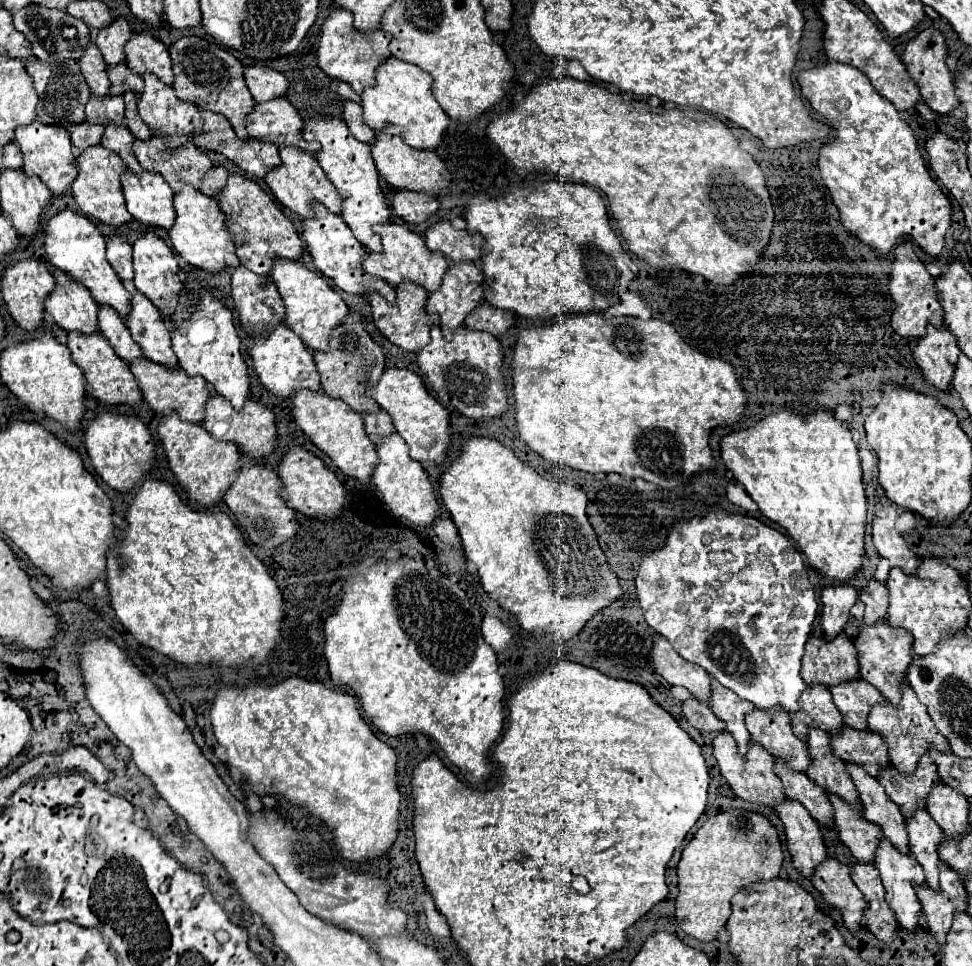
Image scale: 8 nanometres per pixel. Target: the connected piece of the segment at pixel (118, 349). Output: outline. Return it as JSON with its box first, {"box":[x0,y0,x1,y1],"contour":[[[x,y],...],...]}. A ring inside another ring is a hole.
{"box":[99,306,143,362],"contour":[[[99,306],[99,330],[115,348],[115,354],[125,362],[143,356],[137,342],[133,342],[123,318],[111,306]]]}

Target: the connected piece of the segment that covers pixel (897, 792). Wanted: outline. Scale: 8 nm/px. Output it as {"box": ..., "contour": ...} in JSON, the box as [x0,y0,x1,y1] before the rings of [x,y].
{"box":[881,754,937,816],"contour":[[[923,754],[913,774],[901,774],[895,766],[887,766],[887,770],[881,772],[881,784],[885,786],[887,796],[901,808],[903,816],[911,816],[917,808],[925,808],[925,798],[931,790],[931,786],[937,782],[937,766],[929,758],[929,754]]]}

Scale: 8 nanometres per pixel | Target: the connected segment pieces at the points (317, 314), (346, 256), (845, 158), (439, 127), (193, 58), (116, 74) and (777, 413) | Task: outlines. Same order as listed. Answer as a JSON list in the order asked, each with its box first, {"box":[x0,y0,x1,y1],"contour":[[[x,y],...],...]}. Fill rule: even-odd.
[{"box":[269,260,347,350],"contour":[[[275,260],[273,270],[269,274],[285,302],[285,322],[291,326],[291,330],[303,340],[307,348],[313,350],[327,350],[327,338],[331,334],[331,328],[341,324],[347,316],[347,304],[341,300],[339,292],[329,286],[329,282],[319,276],[317,272],[305,268],[299,260]]]},{"box":[303,202,395,300],"contour":[[[313,202],[311,204],[311,218],[303,220],[303,240],[307,244],[307,250],[313,258],[315,268],[325,274],[327,278],[331,278],[337,288],[349,292],[349,294],[359,294],[359,296],[367,296],[369,290],[377,290],[383,298],[393,300],[395,298],[395,290],[387,284],[381,282],[379,278],[373,278],[371,274],[367,274],[361,266],[361,260],[365,256],[365,248],[357,242],[357,238],[353,236],[353,232],[349,230],[349,226],[345,224],[345,220],[339,214],[329,212],[323,204]]]},{"box":[799,62,951,256],"contour":[[[825,62],[809,70],[799,72],[799,86],[811,106],[825,118],[825,122],[835,130],[835,138],[819,150],[819,170],[825,186],[831,192],[843,226],[855,234],[859,240],[875,248],[881,256],[887,256],[897,242],[911,238],[929,256],[939,256],[945,244],[947,228],[951,226],[951,202],[931,178],[925,160],[917,148],[913,130],[905,120],[899,118],[897,108],[883,98],[863,74],[849,64]]]},{"box":[361,56,449,150],"contour":[[[389,56],[379,68],[377,68],[377,82],[375,86],[367,86],[361,94],[361,108],[363,118],[369,122],[373,130],[381,130],[385,124],[401,126],[401,138],[419,150],[435,150],[441,142],[443,132],[447,130],[449,116],[443,112],[443,108],[435,102],[431,94],[433,78],[421,70],[419,66],[413,66],[409,62],[401,62],[395,56]]]},{"box":[169,36,253,138],"contour":[[[183,36],[169,48],[169,56],[173,60],[173,88],[181,100],[187,100],[205,110],[215,110],[231,122],[233,130],[239,138],[249,138],[245,132],[245,116],[253,110],[253,96],[249,94],[243,80],[243,66],[237,58],[217,44],[209,44],[197,36]]]},{"box":[107,62,143,94],"contour":[[[119,62],[117,66],[107,66],[107,74],[111,80],[109,94],[125,94],[127,90],[133,90],[139,94],[143,88],[143,78],[133,74],[133,70],[129,70],[127,62]]]},{"box":[721,408,867,582],"contour":[[[773,408],[769,416],[753,426],[725,434],[721,438],[721,458],[735,480],[757,502],[759,510],[789,532],[815,570],[827,578],[843,582],[861,568],[867,524],[865,482],[853,430],[845,422],[835,420],[833,412],[823,410],[811,416],[801,416],[787,408]]]}]

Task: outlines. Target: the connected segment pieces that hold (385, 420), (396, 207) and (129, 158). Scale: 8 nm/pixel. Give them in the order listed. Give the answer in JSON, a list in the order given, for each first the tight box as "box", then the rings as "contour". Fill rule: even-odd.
[{"box":[363,408,395,444],"contour":[[[383,408],[377,414],[373,414],[373,412],[363,414],[363,422],[365,422],[367,434],[373,440],[373,444],[377,444],[377,440],[381,440],[385,434],[395,432],[395,426],[391,422],[391,416]]]},{"box":[389,190,439,224],"contour":[[[393,190],[389,194],[393,214],[403,218],[407,224],[419,224],[437,212],[439,202],[435,196],[413,190]]]},{"box":[101,124,141,174],"contour":[[[107,124],[105,132],[103,132],[103,138],[101,138],[101,144],[105,148],[117,152],[131,172],[141,174],[141,166],[139,166],[133,150],[131,150],[133,138],[135,136],[131,134],[131,130],[127,126],[123,126],[123,124]]]}]

